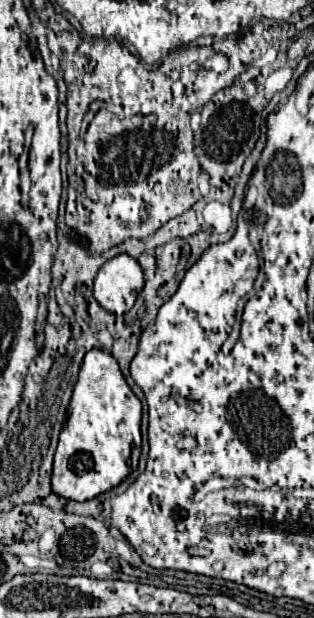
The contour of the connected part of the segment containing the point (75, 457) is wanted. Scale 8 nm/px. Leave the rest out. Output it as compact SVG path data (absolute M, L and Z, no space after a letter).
M90 349L84 355L84 361L80 365L78 381L74 385L72 399L68 405L68 419L64 429L60 431L58 447L54 453L52 491L64 499L86 501L116 487L136 467L132 465L132 453L140 453L140 447L142 447L140 421L142 421L142 403L128 387L116 359L102 349Z

